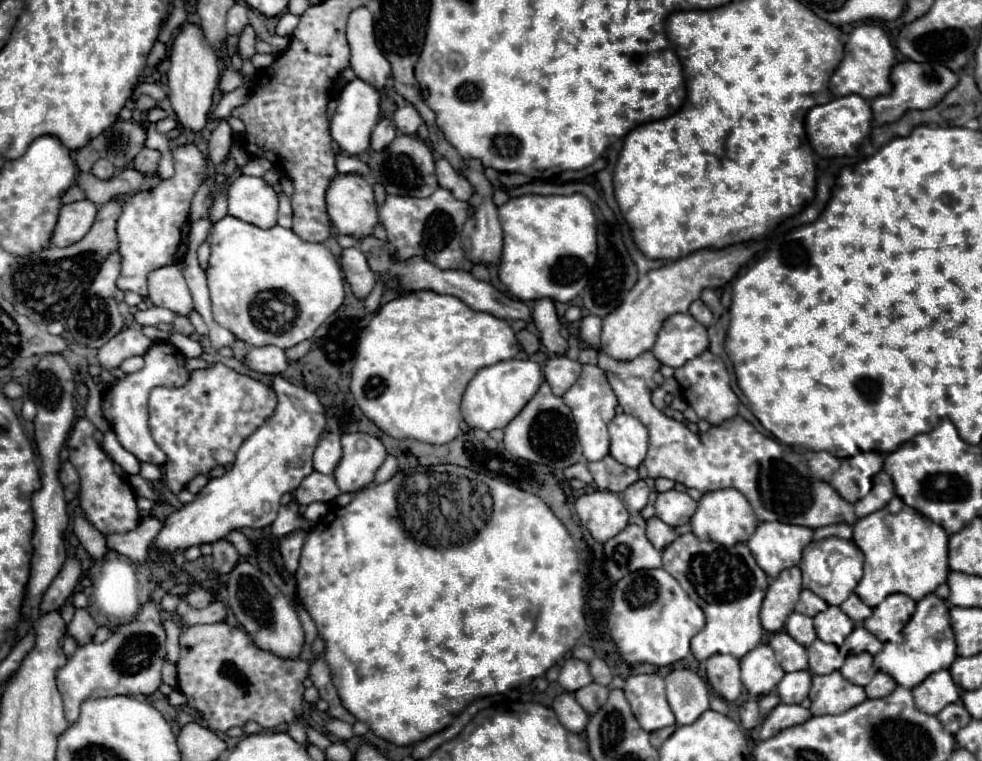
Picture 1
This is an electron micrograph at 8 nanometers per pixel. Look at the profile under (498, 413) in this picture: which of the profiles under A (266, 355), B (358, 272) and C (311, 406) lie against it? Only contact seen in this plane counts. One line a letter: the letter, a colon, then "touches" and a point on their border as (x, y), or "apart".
A: apart
B: apart
C: apart

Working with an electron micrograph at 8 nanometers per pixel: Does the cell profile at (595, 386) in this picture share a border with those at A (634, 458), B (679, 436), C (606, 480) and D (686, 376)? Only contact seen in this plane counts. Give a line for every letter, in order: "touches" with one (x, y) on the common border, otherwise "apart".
A: touches (609, 434)
B: touches (609, 382)
C: touches (595, 460)
D: apart

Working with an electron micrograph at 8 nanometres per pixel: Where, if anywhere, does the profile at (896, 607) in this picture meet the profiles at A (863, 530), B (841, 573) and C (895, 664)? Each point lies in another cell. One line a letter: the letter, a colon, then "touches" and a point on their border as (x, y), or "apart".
A: touches (893, 594)
B: apart
C: touches (904, 625)

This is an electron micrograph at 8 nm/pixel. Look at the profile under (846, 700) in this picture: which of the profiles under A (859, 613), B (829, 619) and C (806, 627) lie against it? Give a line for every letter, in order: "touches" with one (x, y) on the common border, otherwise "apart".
A: apart
B: apart
C: apart

